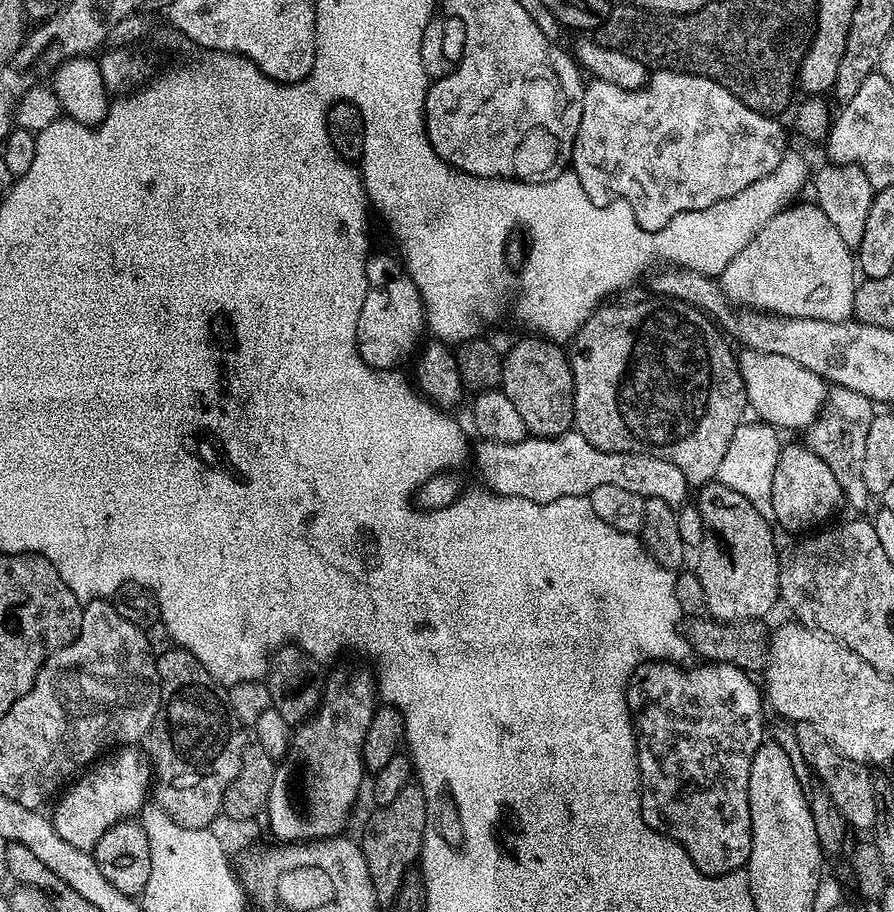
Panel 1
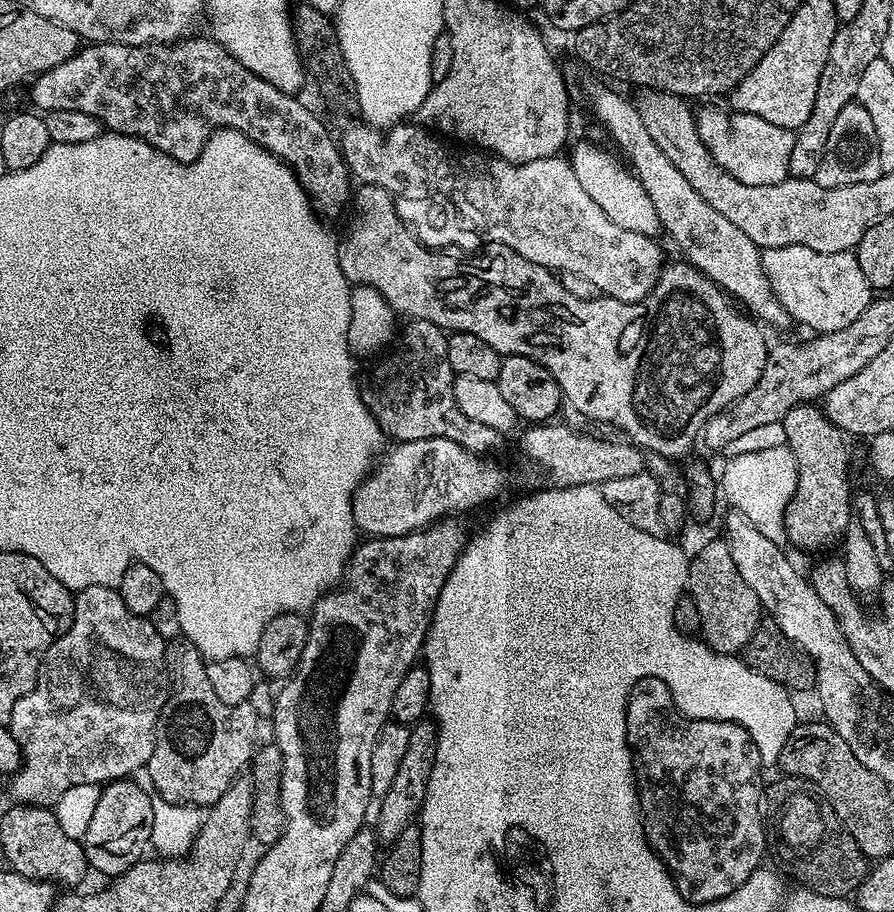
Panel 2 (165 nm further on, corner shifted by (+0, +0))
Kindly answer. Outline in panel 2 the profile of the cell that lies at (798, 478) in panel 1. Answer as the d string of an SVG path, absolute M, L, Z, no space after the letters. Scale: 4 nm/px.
M811 403L796 406L781 423L786 445L797 464L797 486L784 516L786 539L789 545L802 550L818 550L837 543L852 522L845 435L829 422L817 405Z

